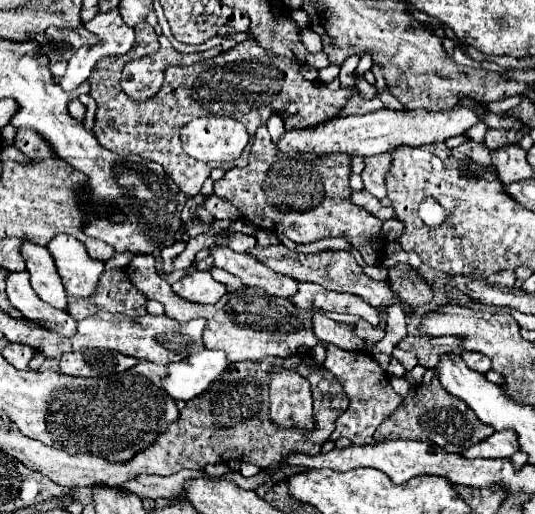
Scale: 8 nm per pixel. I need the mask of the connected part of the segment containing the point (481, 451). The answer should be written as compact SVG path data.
M499 431L493 433L491 437L479 441L477 445L471 445L469 449L465 449L461 455L467 459L473 457L487 457L487 459L509 459L513 453L519 451L517 445L517 435L513 431Z

